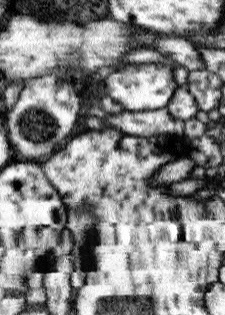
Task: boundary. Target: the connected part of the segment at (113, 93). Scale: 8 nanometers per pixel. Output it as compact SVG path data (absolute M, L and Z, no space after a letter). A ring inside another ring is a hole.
M141 63L130 64L120 67L118 70L112 72L106 79L102 81L104 89L107 90L108 97L114 97L116 103L122 105L122 110L126 111L156 111L158 109L168 108L172 102L172 98L178 90L178 83L176 83L176 76L174 67L165 63Z

